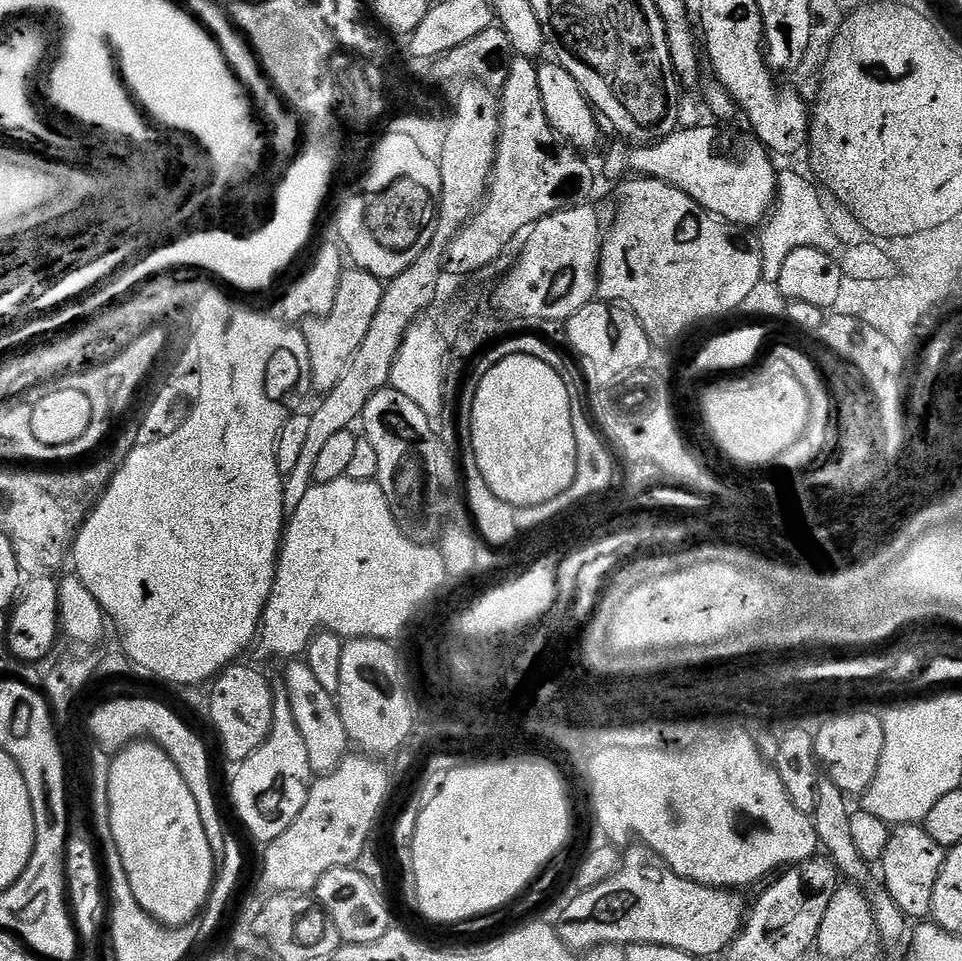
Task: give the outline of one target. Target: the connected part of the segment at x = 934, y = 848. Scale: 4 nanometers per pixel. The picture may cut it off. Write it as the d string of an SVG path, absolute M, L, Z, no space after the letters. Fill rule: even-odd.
M898 824L892 828L890 842L886 842L886 854L878 862L884 875L883 891L894 898L894 906L902 910L909 921L920 922L932 915L934 886L938 886L938 874L942 874L946 849L920 824Z

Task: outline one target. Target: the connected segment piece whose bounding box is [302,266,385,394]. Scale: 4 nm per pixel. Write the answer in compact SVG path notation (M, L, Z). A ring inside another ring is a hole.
M355 266L349 267L340 274L338 295L334 297L330 314L304 321L302 331L310 358L310 380L317 393L334 390L334 386L338 386L338 378L346 374L346 366L350 358L354 358L354 350L362 346L362 338L366 338L366 330L370 330L370 322L374 322L374 314L378 314L382 306L384 290L385 285L377 277Z

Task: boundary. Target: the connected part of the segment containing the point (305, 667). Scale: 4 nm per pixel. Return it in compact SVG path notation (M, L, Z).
M293 659L289 664L292 665L284 672L284 684L288 687L286 695L290 710L294 710L294 722L306 742L306 754L310 754L312 771L316 774L333 772L350 752L350 739L342 724L337 698L330 690L322 690L318 678L314 678L310 666L303 659Z

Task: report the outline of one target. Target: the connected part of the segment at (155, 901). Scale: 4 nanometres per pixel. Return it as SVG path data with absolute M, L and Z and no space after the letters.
M141 738L125 743L111 757L108 798L113 842L138 906L165 928L191 925L203 913L212 893L218 856L212 851L186 778L170 762L166 750Z

